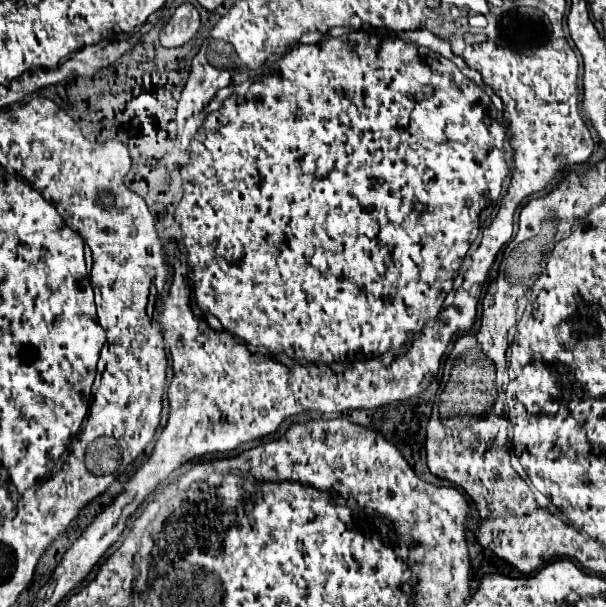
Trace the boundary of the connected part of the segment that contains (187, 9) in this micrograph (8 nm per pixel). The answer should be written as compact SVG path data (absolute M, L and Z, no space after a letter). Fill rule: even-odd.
M186 2L186 4L178 6L174 10L174 14L170 16L168 24L160 32L160 42L166 48L182 46L198 32L198 26L200 26L200 16L198 16L196 6Z

